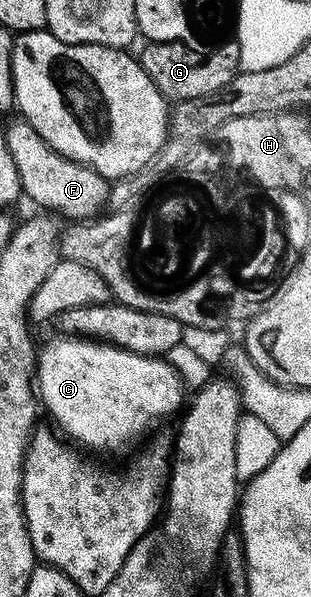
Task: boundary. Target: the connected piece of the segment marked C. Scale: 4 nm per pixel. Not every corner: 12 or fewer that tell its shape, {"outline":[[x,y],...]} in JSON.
{"outline":[[91,338],[39,348],[59,434],[120,451],[181,410],[167,358]]}

